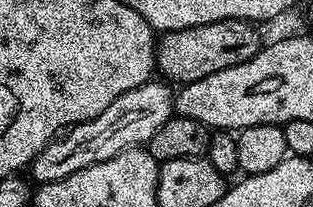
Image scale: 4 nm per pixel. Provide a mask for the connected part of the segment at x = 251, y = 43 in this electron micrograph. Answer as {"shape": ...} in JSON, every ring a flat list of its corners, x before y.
{"shape":[[223,19,181,31,165,31,156,40,156,71,176,85,202,81,210,73,242,65,257,54,262,46,259,33,246,19]]}

